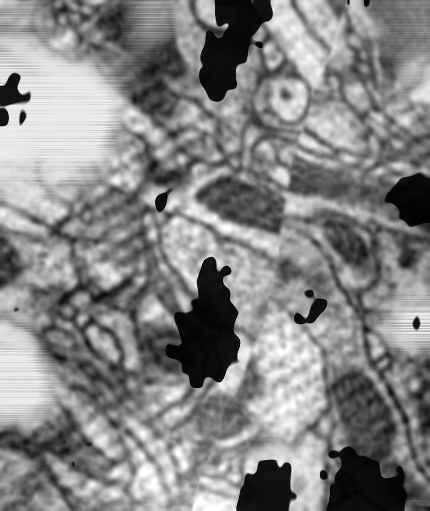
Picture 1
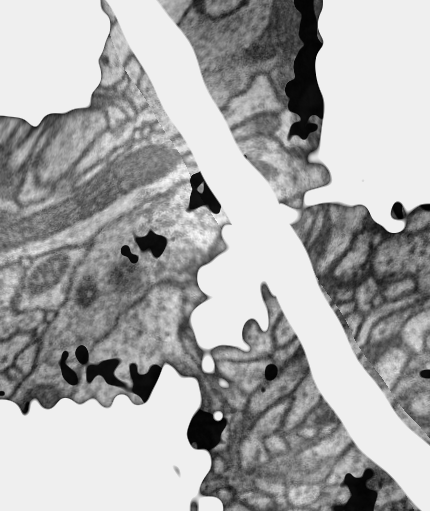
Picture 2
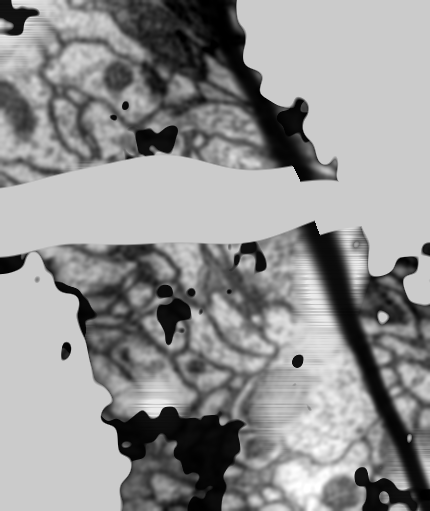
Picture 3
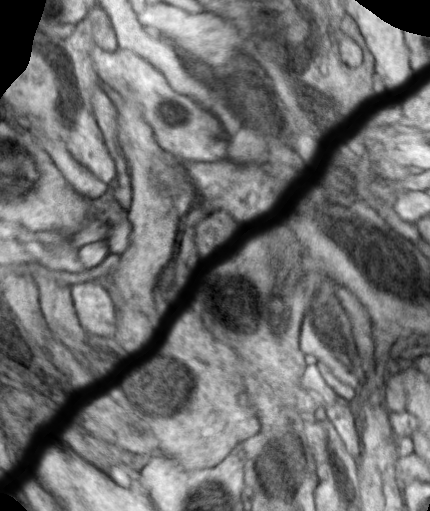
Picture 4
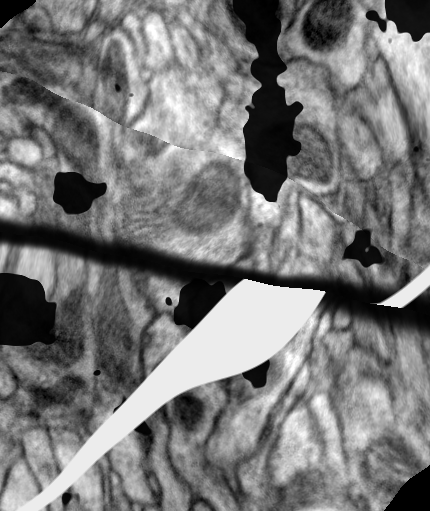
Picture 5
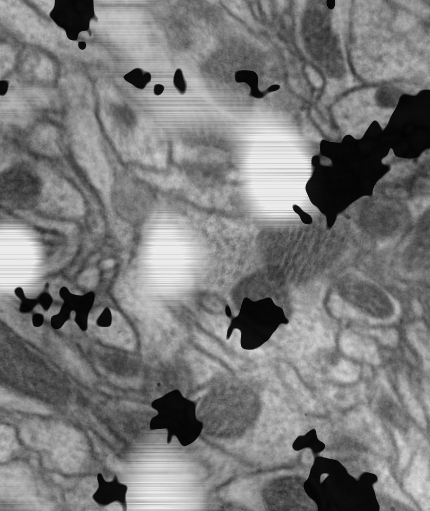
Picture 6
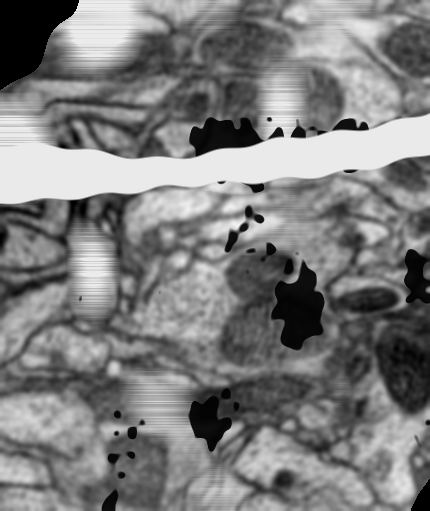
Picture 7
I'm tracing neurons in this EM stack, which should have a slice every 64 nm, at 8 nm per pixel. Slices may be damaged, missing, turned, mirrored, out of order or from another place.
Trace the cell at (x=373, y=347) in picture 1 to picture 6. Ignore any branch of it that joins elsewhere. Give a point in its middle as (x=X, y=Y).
(x=340, y=371)

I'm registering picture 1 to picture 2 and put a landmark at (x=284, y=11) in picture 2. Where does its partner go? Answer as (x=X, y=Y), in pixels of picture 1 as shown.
(x=161, y=41)

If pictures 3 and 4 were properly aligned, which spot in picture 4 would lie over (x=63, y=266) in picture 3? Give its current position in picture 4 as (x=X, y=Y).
(x=54, y=189)

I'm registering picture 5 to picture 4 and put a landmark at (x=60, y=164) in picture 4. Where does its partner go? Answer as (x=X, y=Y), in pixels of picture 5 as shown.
(x=336, y=451)

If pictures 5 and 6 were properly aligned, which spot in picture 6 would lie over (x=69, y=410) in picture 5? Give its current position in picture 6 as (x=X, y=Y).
(x=165, y=8)

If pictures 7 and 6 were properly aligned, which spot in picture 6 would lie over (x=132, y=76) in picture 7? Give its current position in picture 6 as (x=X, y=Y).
(x=35, y=351)

